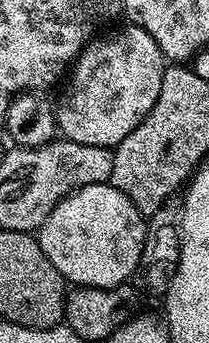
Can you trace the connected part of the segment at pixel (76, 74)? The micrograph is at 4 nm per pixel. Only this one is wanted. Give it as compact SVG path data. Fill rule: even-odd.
M139 26L124 27L108 38L92 38L73 63L69 74L71 90L65 91L53 106L58 133L68 142L108 148L119 146L149 116L149 108L157 104L165 69L161 48Z

